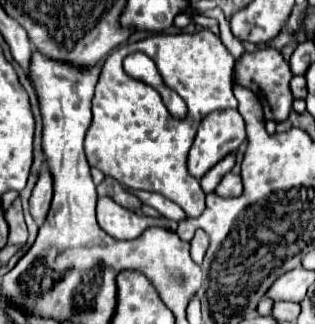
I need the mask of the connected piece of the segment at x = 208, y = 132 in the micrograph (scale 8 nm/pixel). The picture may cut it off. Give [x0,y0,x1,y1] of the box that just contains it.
[187,109,245,179]

